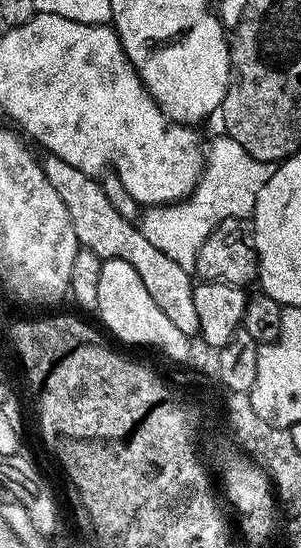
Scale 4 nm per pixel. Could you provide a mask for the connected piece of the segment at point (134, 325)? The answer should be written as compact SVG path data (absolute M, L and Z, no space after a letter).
M111 259L101 262L99 271L98 305L96 316L101 316L101 321L121 341L129 345L150 345L161 353L166 353L173 361L187 362L191 339L159 311L155 299L143 287L143 279L135 272L131 263L123 263L123 259Z

